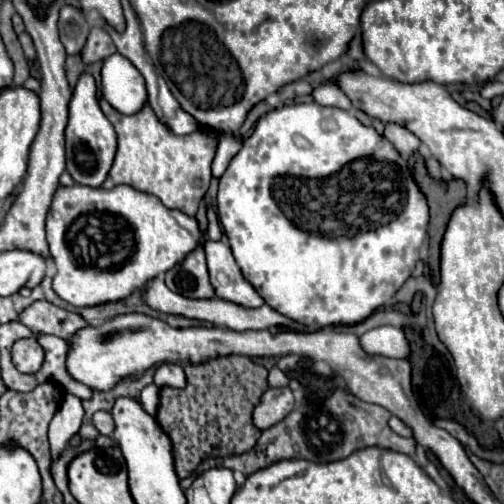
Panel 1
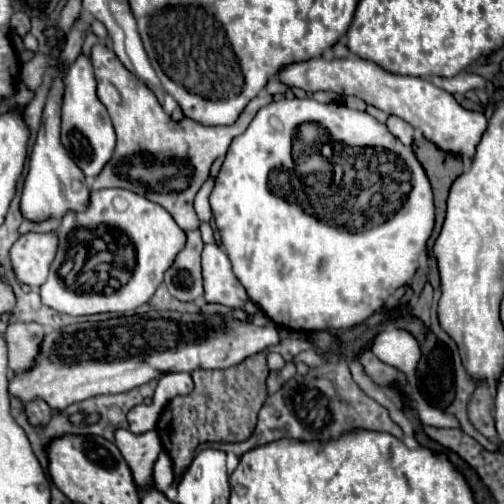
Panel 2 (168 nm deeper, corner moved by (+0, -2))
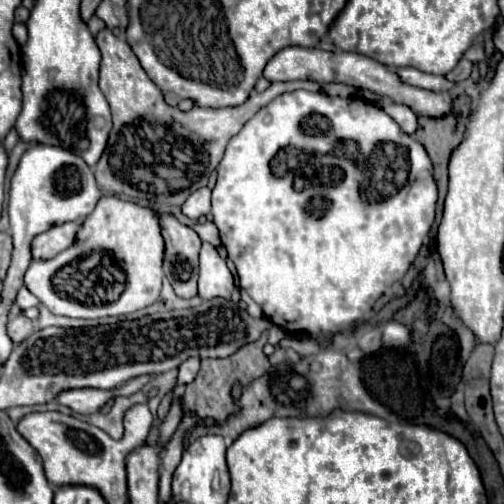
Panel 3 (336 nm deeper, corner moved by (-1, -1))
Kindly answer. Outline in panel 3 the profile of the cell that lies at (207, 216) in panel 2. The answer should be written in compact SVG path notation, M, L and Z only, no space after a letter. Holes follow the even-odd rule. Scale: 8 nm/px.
M203 187L193 191L181 205L181 213L189 219L199 219L211 211L211 189Z

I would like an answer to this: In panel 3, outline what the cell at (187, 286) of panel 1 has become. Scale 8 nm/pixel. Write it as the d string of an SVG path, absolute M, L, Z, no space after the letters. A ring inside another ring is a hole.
M159 213L159 225L165 239L165 257L163 257L163 273L173 285L175 293L183 299L197 295L197 271L199 271L199 235L177 221L177 217L169 213Z

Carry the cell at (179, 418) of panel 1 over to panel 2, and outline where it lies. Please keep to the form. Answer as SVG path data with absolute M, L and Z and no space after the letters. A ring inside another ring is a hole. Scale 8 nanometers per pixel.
M266 354L250 356L236 368L224 372L192 372L194 390L186 396L172 398L160 414L156 432L164 450L172 458L174 474L182 476L194 460L194 452L202 442L244 442L252 436L258 412L266 402L266 378L270 370L266 366Z

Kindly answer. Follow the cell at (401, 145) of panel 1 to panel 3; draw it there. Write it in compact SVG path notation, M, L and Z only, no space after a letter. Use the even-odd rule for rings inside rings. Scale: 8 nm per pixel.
M387 103L383 109L401 125L401 129L405 133L409 133L409 135L415 133L415 129L417 129L417 115L415 115L415 111L411 107L407 107L403 103Z

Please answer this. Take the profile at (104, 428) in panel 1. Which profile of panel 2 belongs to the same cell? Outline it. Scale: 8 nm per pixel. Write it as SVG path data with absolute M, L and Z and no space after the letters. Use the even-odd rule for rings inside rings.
M118 428L114 430L114 438L116 438L116 446L120 448L124 460L132 470L136 486L144 488L144 484L152 480L152 466L154 466L154 460L158 458L158 452L162 450L156 430L136 436L130 430Z

